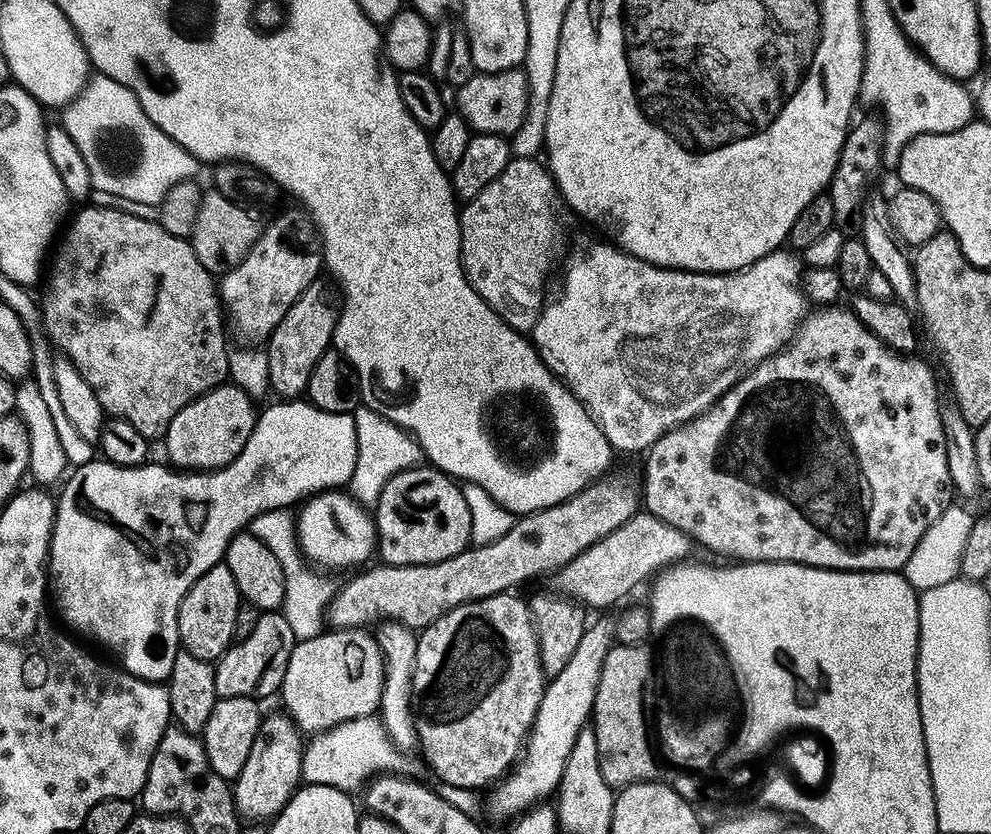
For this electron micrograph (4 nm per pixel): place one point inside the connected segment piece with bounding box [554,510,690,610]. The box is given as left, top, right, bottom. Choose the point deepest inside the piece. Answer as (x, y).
(609, 571)

